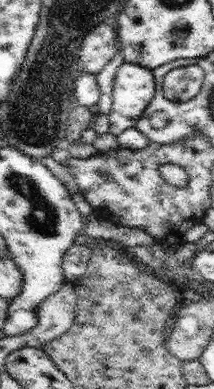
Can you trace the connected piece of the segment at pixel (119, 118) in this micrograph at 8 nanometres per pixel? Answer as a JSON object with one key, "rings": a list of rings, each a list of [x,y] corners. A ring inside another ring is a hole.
{"rings":[[[125,61],[114,79],[112,109],[108,114],[110,133],[117,136],[135,127],[155,91],[153,71]]]}

